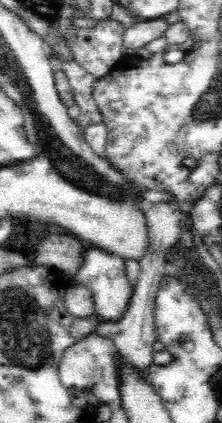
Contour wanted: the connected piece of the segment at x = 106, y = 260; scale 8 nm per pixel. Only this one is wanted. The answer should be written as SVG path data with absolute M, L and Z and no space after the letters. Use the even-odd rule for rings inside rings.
M85 248L81 256L81 266L77 272L67 277L69 286L82 285L92 293L92 302L96 316L102 322L118 320L126 310L133 286L125 273L125 261L118 256L96 248Z

